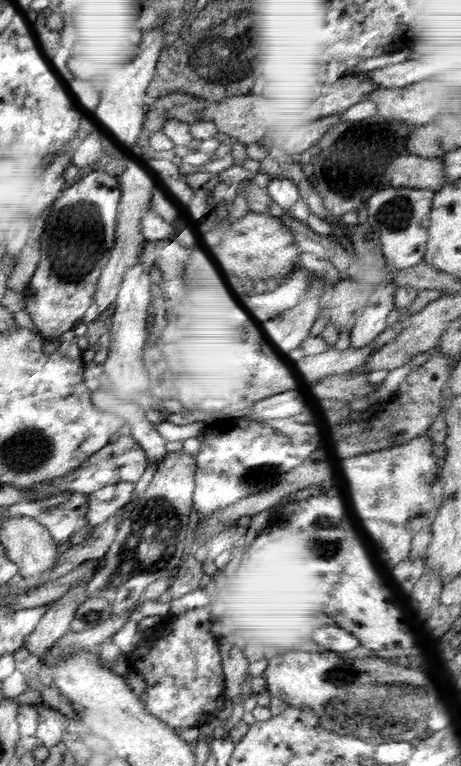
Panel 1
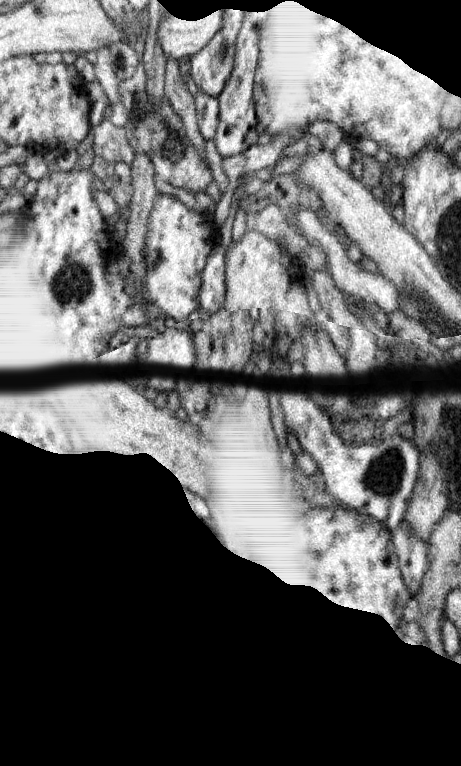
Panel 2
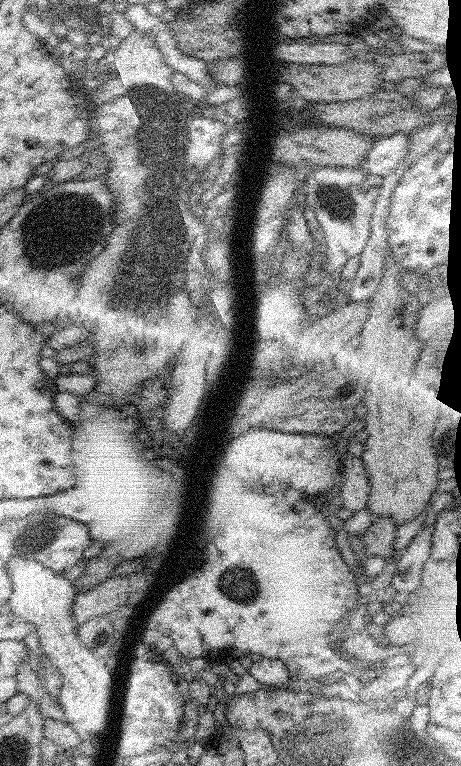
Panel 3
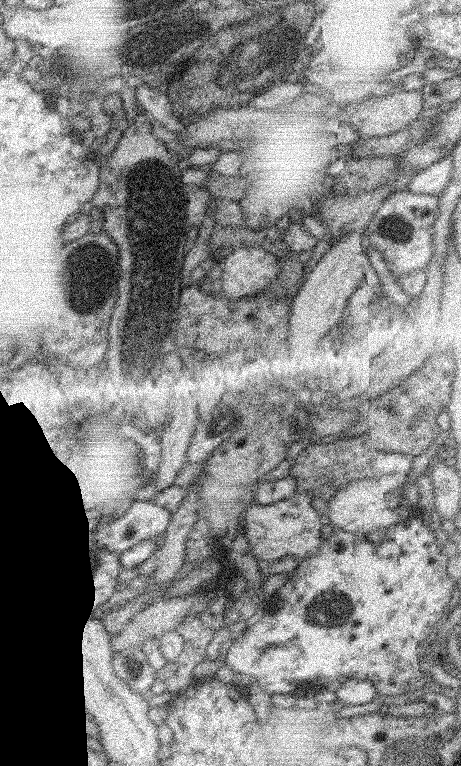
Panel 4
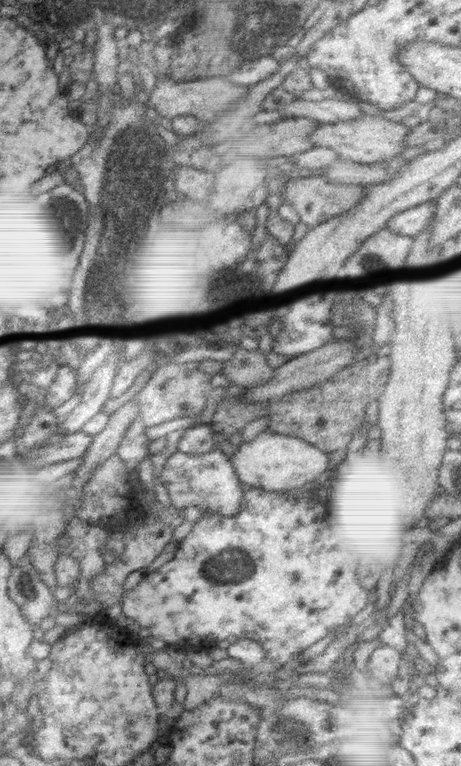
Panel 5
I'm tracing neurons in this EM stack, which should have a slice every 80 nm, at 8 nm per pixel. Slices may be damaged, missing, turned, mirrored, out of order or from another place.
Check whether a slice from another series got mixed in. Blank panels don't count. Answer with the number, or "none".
none

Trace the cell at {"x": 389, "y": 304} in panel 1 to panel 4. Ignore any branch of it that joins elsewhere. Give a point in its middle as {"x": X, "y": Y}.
{"x": 403, "y": 231}

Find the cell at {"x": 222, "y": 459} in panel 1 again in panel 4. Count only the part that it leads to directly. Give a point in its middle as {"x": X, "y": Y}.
{"x": 292, "y": 528}

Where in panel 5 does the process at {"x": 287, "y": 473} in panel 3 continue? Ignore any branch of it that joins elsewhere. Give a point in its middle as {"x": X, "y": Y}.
{"x": 273, "y": 463}

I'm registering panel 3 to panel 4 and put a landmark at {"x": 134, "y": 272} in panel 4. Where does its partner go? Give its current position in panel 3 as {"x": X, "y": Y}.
{"x": 128, "y": 228}

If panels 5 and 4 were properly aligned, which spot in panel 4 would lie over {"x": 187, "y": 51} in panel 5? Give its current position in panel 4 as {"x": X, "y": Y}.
{"x": 187, "y": 87}

